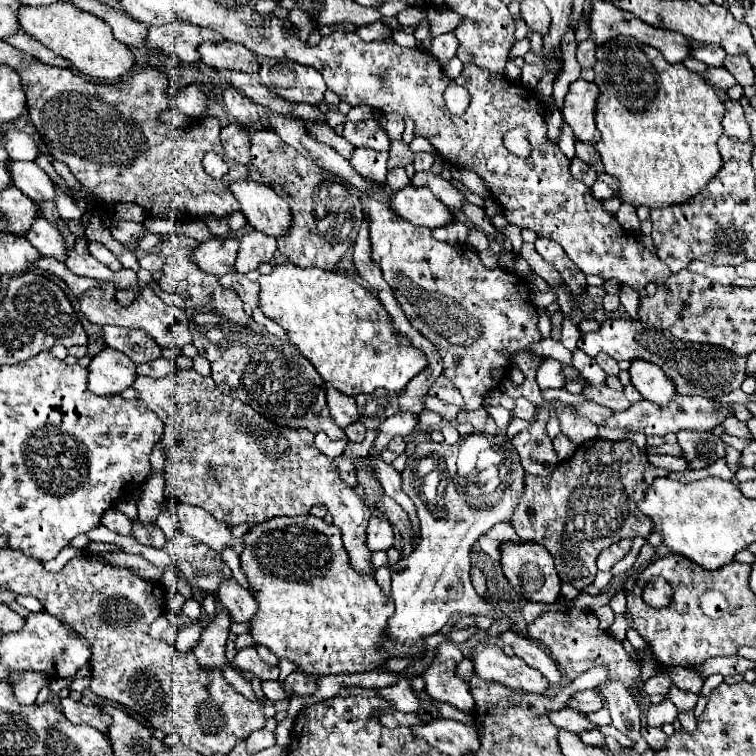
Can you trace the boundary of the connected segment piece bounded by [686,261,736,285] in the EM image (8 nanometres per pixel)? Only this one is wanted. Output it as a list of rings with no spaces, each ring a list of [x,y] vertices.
[[[692,261],[686,269],[700,273],[700,275],[704,275],[716,283],[724,283],[724,285],[730,285],[736,279],[736,271],[732,267],[712,267],[712,265],[706,265],[700,261]]]

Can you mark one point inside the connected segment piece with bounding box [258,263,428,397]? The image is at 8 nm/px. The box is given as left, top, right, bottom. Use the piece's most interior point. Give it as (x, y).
(339, 326)

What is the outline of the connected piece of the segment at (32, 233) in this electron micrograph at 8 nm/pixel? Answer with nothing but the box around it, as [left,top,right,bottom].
[26,217,66,261]

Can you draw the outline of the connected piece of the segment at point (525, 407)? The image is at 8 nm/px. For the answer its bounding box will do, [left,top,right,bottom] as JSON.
[512,397,534,419]

